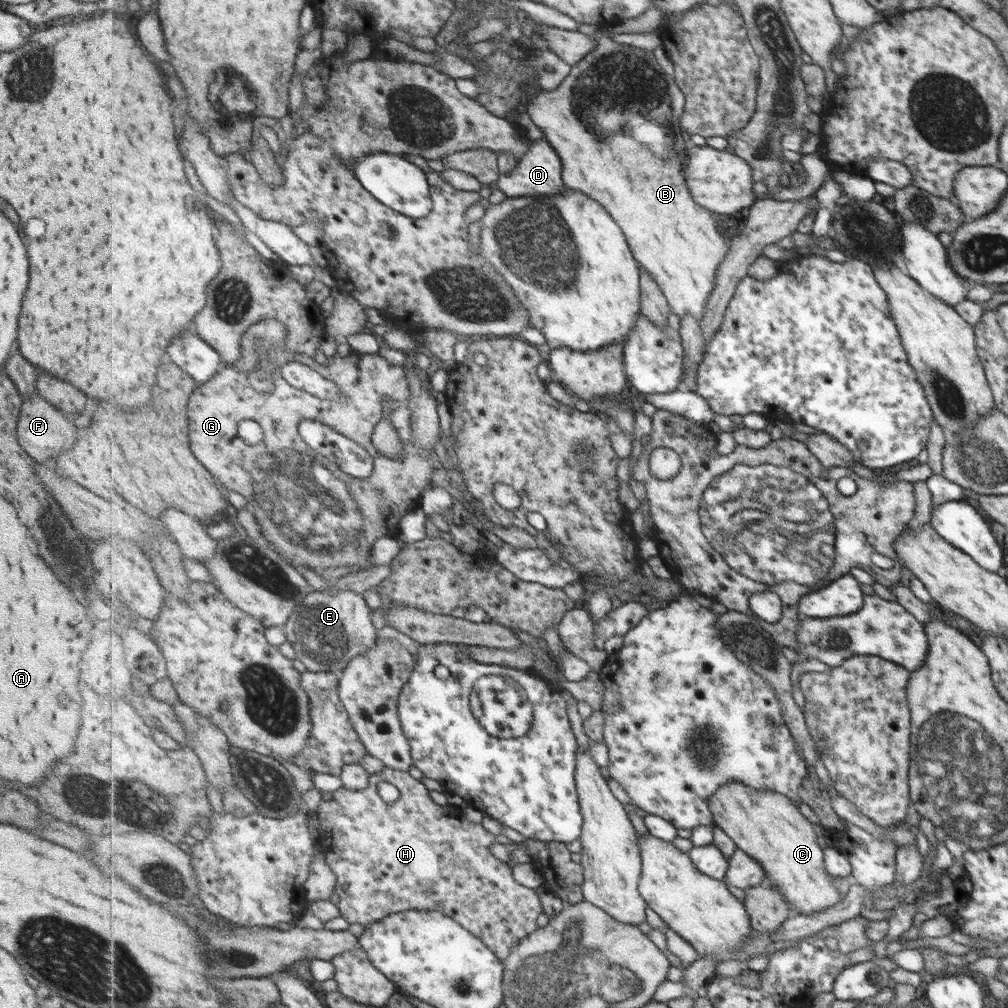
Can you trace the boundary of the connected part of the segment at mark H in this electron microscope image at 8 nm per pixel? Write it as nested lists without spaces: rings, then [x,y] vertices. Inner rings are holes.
[[[385,766],[382,771],[369,776],[369,783],[363,790],[351,789],[348,785],[343,788],[339,788],[335,793],[325,796],[320,802],[317,810],[320,816],[320,823],[322,826],[322,834],[320,838],[320,848],[326,855],[326,863],[334,870],[337,875],[336,884],[336,900],[338,907],[341,909],[341,914],[345,920],[349,923],[362,923],[370,924],[372,922],[381,920],[387,915],[393,913],[400,913],[408,910],[427,910],[427,911],[439,911],[446,915],[451,915],[459,924],[470,930],[477,938],[480,938],[487,947],[491,947],[491,950],[495,951],[500,959],[507,958],[513,949],[523,941],[523,939],[533,934],[538,926],[538,918],[543,912],[543,906],[541,906],[541,898],[535,889],[526,888],[515,882],[513,878],[512,866],[507,865],[506,862],[502,862],[499,858],[495,858],[489,850],[491,844],[495,844],[495,835],[491,834],[489,830],[485,830],[481,823],[471,822],[467,820],[463,811],[449,805],[435,804],[429,796],[429,790],[425,788],[425,784],[420,782],[410,771],[397,770],[391,767]],[[381,782],[389,782],[393,784],[398,790],[400,797],[392,804],[387,804],[381,796],[379,796],[379,784]]]

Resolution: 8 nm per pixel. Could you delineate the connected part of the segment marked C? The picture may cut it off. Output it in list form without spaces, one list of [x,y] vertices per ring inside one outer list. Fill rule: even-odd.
[[[729,781],[711,798],[711,811],[714,813],[716,826],[721,827],[736,842],[739,849],[763,865],[768,874],[768,884],[782,892],[792,915],[808,915],[841,901],[843,895],[838,890],[835,877],[826,873],[824,850],[829,845],[823,846],[823,838],[819,838],[819,830],[815,830],[815,823],[797,810],[795,802],[791,802],[789,798],[769,790],[761,792],[747,785],[741,781]]]

